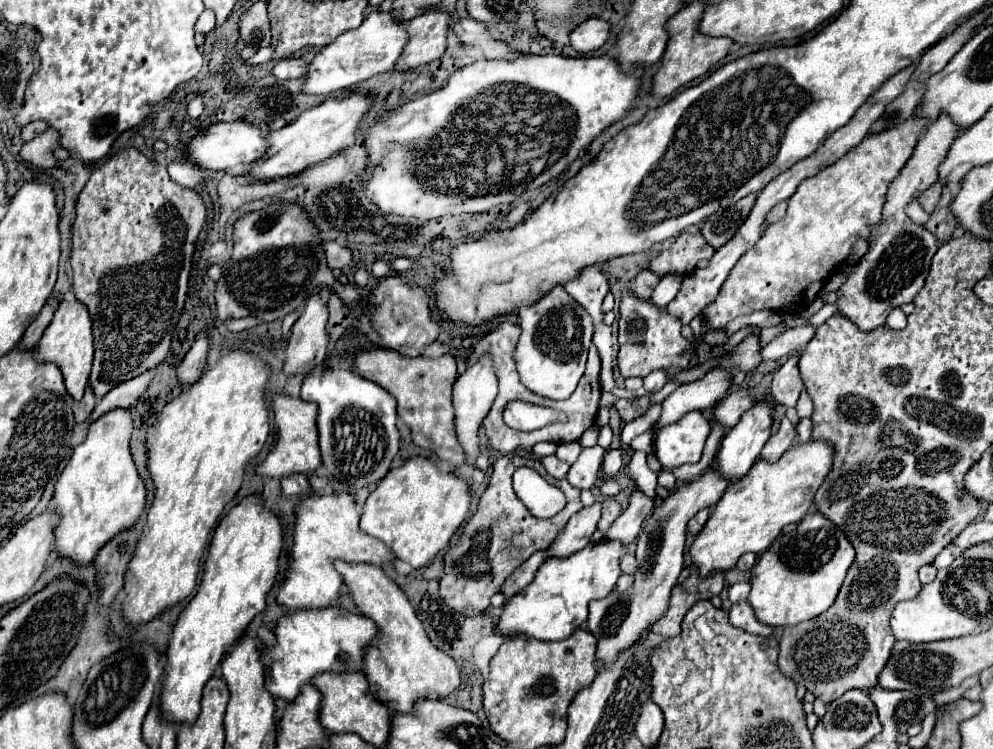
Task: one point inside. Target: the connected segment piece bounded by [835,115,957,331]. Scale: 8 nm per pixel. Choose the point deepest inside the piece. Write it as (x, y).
(894, 269)

